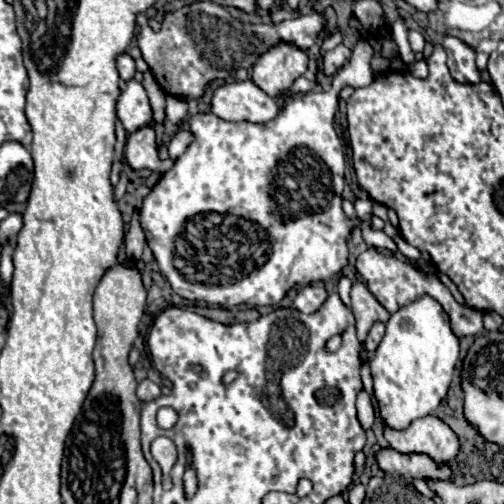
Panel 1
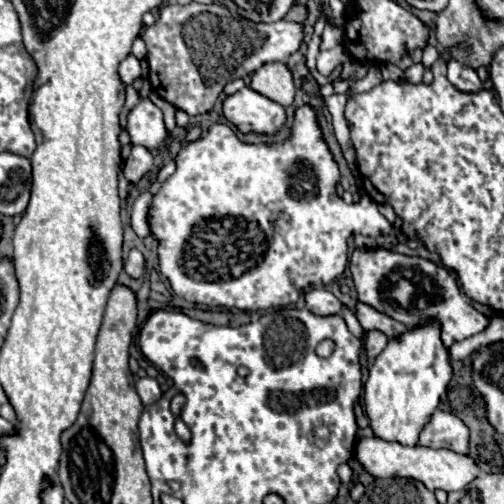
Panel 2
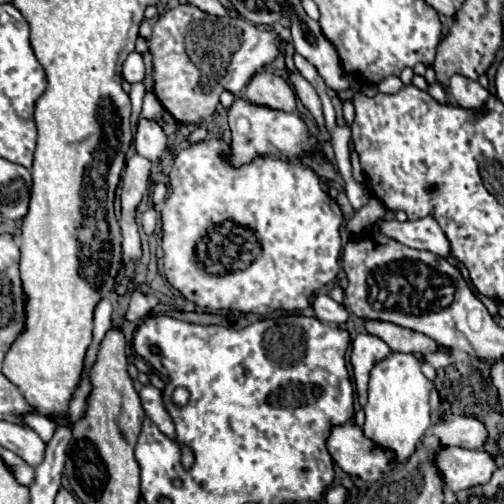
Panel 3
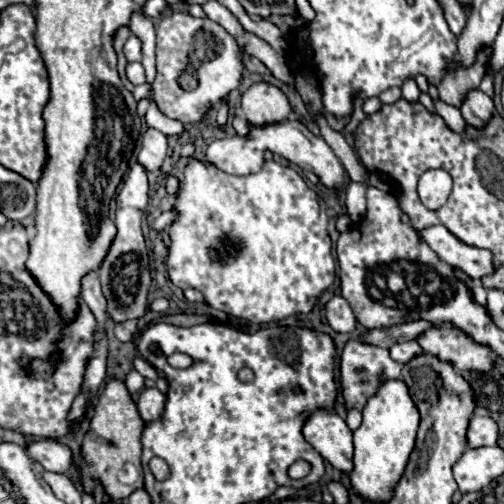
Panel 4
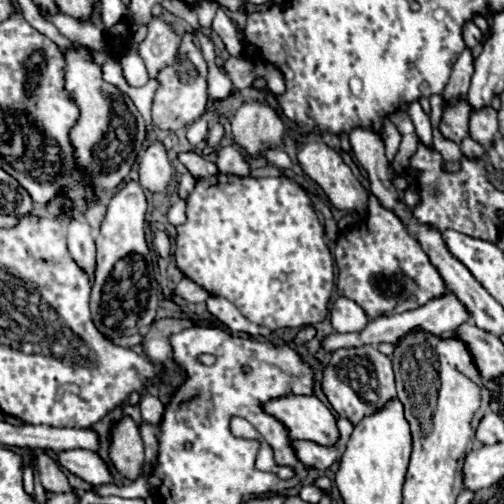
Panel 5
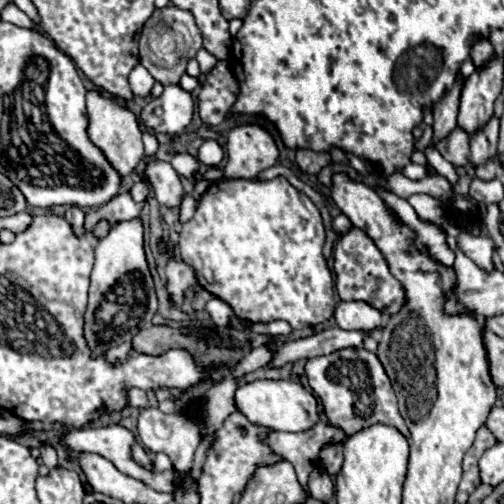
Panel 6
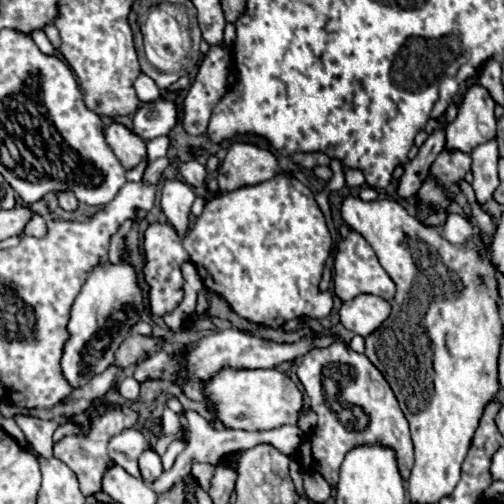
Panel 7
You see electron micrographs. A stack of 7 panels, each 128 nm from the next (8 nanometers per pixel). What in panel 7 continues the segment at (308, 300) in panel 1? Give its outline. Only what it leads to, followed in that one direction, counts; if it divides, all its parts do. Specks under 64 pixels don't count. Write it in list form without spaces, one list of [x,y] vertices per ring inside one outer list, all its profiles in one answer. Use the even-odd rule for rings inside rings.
[[[360,294],[350,302],[344,302],[340,308],[340,322],[344,328],[370,336],[390,314],[390,304],[372,294]]]

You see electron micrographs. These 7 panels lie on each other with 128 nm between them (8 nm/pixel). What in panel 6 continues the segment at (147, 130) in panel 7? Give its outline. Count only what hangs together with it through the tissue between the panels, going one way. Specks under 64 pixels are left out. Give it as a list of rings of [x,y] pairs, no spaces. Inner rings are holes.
[[[180,84],[164,88],[162,96],[152,98],[144,110],[142,120],[152,132],[182,134],[194,116],[194,98]]]

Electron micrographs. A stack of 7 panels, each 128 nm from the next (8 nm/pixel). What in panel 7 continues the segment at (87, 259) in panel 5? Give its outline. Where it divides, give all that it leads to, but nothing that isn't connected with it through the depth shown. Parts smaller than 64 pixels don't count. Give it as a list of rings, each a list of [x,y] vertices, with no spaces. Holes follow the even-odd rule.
[[[58,192],[58,202],[60,202],[60,208],[68,212],[74,212],[78,208],[78,200],[72,192]]]

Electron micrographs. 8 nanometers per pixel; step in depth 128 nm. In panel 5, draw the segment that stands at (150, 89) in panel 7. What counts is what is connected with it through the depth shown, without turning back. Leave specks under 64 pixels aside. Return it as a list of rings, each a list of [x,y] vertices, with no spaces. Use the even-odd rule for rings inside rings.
[[[130,52],[130,54],[124,54],[120,58],[120,66],[124,70],[124,78],[130,86],[144,86],[150,78],[148,78],[148,72],[144,68],[144,60],[140,60],[138,54]]]

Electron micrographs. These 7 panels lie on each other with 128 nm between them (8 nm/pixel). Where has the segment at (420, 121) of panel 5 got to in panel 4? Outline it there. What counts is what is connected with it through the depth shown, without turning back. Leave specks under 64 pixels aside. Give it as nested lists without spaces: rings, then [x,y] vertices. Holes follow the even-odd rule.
[[[406,80],[406,82],[402,84],[402,96],[404,96],[408,102],[416,102],[416,100],[418,100],[418,94],[420,94],[420,90],[418,90],[418,86],[416,86],[414,80]]]

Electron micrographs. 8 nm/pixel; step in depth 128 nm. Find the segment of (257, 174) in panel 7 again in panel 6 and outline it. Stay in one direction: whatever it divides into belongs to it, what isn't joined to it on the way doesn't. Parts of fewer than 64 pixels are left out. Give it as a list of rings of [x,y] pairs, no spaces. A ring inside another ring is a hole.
[[[240,124],[228,132],[228,164],[224,168],[224,178],[256,178],[256,174],[264,168],[270,168],[278,160],[278,146],[272,134],[260,124]]]

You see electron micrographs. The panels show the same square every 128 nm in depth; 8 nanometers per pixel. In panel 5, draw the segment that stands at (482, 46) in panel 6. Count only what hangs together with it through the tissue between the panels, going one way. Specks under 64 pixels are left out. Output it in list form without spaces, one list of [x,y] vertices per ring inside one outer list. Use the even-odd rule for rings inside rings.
[[[468,20],[468,24],[464,24],[462,36],[464,36],[464,42],[466,42],[468,48],[474,48],[474,46],[482,40],[482,32],[480,32],[480,30],[476,28],[476,24],[470,22],[470,20]]]

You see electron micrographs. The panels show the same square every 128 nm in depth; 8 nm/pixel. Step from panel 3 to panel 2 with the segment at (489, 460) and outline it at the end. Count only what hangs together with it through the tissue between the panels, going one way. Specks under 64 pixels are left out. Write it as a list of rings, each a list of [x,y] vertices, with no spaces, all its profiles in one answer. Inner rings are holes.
[[[360,438],[356,444],[356,456],[360,464],[374,478],[412,478],[420,480],[428,490],[442,488],[446,492],[460,490],[478,476],[478,466],[472,458],[460,456],[452,450],[434,450],[424,446],[404,446],[400,442],[388,442],[382,438]]]

